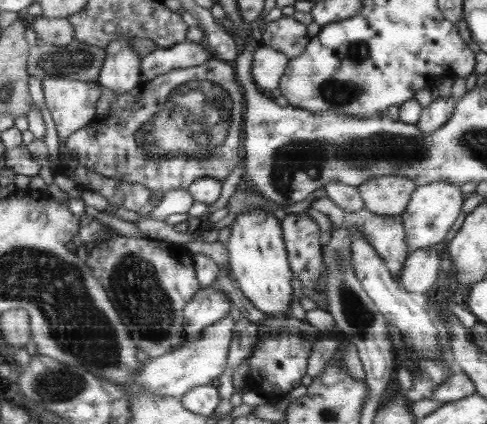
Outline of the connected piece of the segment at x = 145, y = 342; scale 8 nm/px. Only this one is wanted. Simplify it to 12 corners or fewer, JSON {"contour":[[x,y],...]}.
{"contour":[[115,233],[89,251],[132,340],[187,341],[201,289],[186,246]]}

